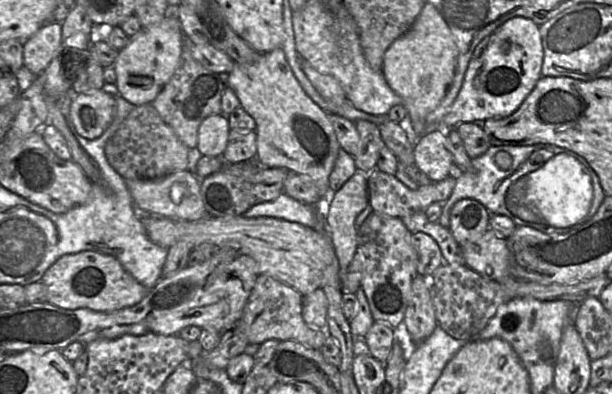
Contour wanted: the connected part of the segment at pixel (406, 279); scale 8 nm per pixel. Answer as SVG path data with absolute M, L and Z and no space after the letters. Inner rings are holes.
M373 212L358 229L358 248L363 263L361 288L375 321L395 328L404 321L412 294L412 281L418 274L418 254L412 244L412 232L402 219Z

